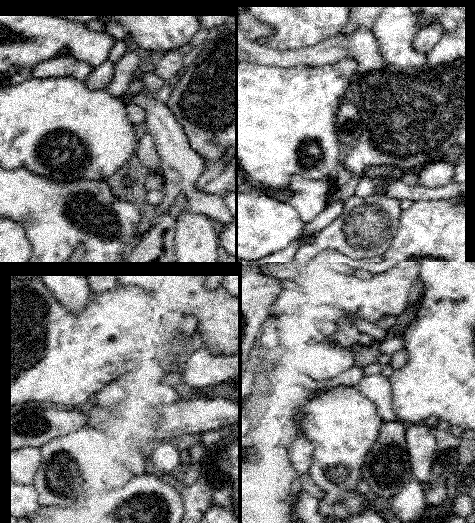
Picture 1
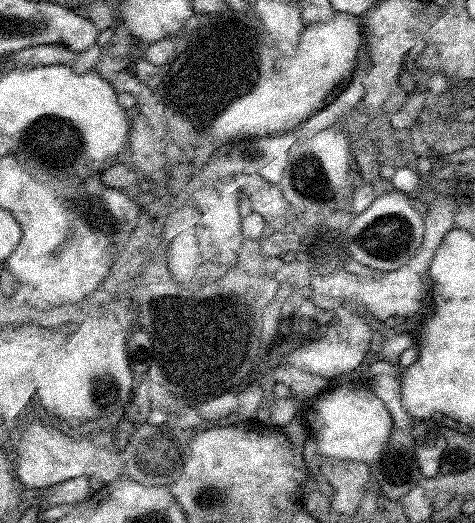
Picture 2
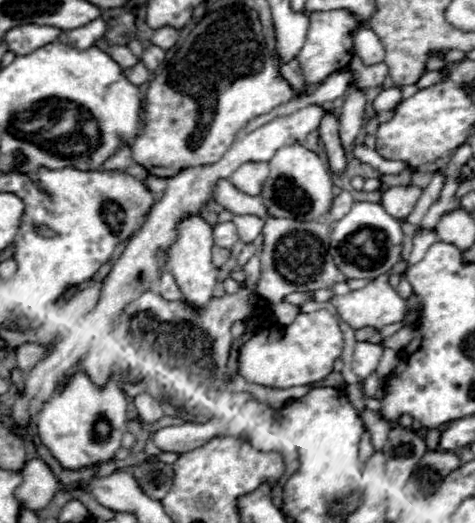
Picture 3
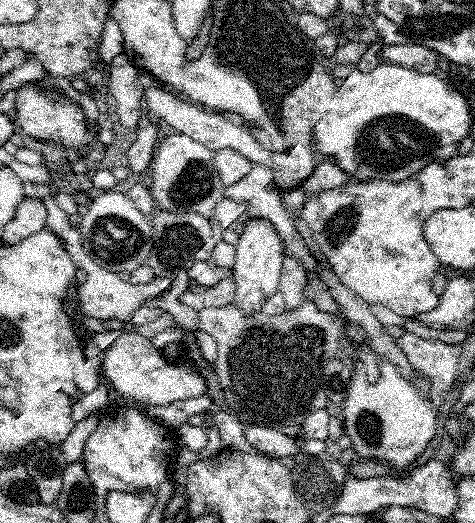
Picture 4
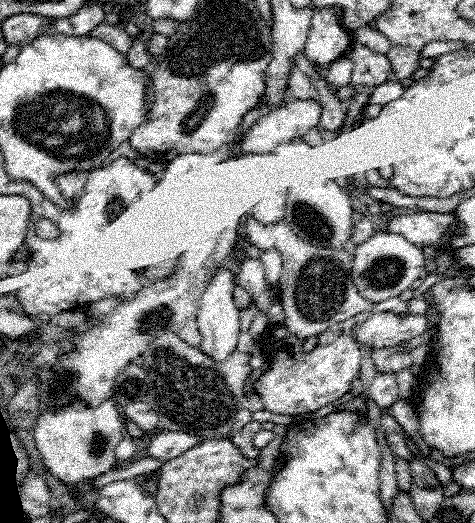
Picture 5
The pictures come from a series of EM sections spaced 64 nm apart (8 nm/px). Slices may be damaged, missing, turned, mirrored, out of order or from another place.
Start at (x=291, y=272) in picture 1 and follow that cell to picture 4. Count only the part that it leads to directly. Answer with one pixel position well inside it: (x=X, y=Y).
(x=206, y=277)

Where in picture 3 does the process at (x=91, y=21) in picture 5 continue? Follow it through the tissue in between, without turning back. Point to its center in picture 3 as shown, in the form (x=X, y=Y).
(x=82, y=39)

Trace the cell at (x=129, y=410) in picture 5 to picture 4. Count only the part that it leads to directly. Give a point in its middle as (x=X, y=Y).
(x=315, y=424)

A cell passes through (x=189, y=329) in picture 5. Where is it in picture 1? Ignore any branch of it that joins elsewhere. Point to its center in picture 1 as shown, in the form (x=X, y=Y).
(x=428, y=38)

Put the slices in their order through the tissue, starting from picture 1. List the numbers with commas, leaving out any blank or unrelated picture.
1, 2, 4, 3, 5

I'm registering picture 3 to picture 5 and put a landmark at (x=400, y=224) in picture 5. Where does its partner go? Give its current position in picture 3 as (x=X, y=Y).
(x=380, y=195)

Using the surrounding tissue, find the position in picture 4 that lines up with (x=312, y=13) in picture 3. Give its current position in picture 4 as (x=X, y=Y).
(x=167, y=5)

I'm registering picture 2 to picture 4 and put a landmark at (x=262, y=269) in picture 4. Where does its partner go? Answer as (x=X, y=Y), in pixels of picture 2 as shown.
(x=213, y=240)

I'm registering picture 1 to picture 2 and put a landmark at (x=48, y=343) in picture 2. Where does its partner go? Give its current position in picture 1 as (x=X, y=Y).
(x=288, y=86)

